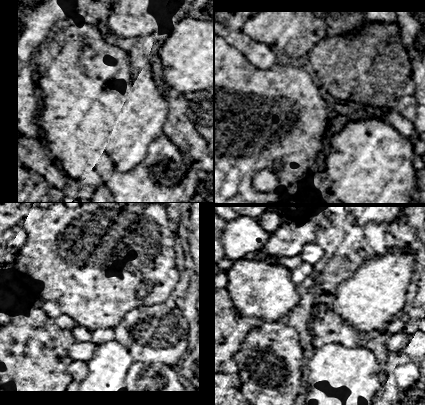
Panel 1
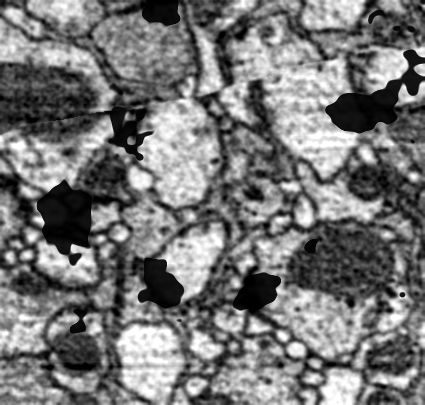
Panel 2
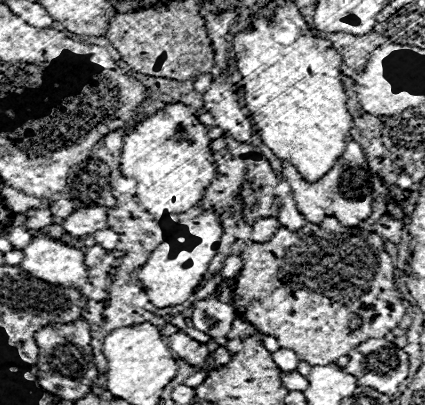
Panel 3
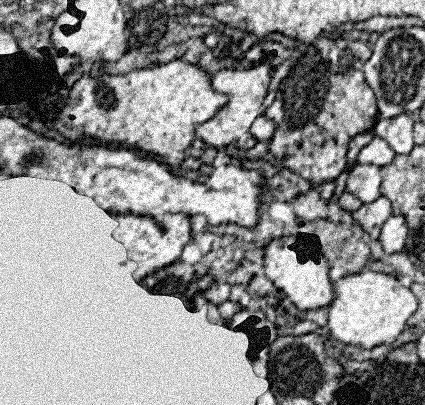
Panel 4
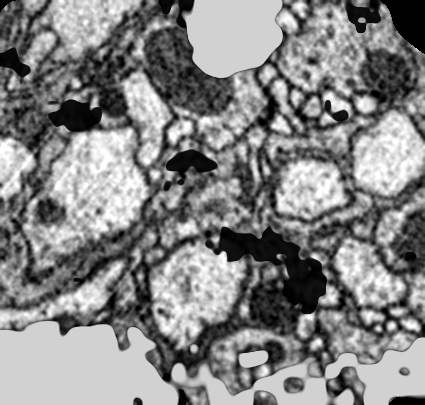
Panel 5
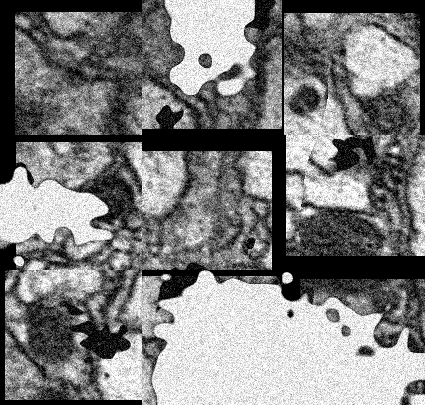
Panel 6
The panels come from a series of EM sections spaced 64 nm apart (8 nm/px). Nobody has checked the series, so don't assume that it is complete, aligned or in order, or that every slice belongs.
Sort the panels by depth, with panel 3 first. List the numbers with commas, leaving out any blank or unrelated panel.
3, 2, 1, 5, 6, 4

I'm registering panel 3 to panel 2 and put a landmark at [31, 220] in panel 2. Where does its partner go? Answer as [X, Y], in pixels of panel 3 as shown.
[18, 224]

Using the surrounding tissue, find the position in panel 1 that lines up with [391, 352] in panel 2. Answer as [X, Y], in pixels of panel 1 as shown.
[159, 327]

